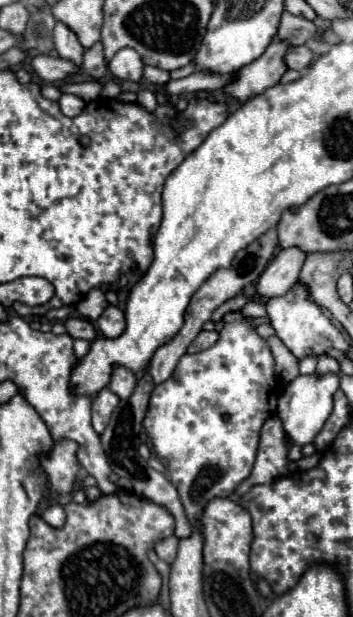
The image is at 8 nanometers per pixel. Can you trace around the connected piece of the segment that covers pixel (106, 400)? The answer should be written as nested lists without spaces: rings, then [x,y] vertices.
[[[104,387],[96,395],[96,399],[92,403],[92,427],[94,427],[94,431],[98,435],[102,435],[102,431],[106,429],[106,425],[108,425],[108,421],[112,417],[112,411],[116,409],[118,403],[120,403],[120,399],[108,387]]]

